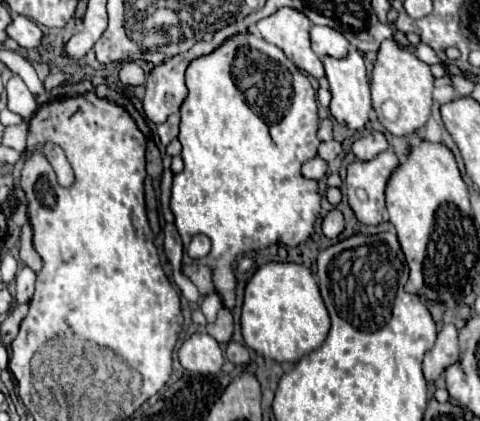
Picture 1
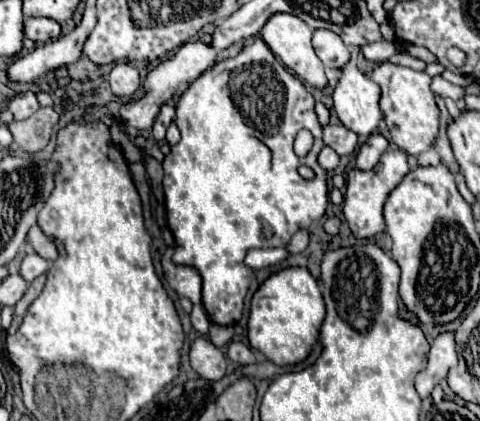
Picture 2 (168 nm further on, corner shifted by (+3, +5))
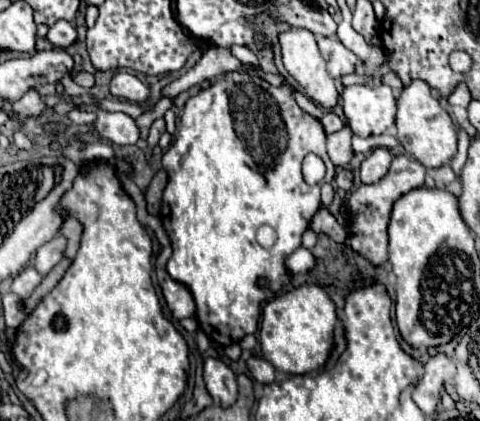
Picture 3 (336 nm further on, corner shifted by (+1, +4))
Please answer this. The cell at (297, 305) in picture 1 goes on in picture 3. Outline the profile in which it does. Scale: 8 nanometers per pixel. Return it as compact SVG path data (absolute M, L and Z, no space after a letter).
M316 285L296 287L274 301L270 301L262 311L260 323L260 347L262 357L270 361L278 371L302 375L320 369L334 347L334 325L336 325L336 305L326 295L324 289Z

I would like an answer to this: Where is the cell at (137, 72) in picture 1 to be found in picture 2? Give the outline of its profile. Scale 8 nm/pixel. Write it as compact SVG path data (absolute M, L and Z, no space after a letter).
M118 62L118 64L112 68L108 80L110 80L112 92L114 92L116 96L122 96L122 98L124 98L124 96L132 96L132 94L140 88L138 70L136 70L132 64L128 64L128 62Z

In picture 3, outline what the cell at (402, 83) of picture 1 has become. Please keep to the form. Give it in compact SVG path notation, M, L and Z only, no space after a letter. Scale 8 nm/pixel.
M414 81L402 89L398 99L398 113L396 113L396 127L398 127L398 141L406 153L410 153L416 161L420 161L426 169L438 169L448 165L456 155L458 135L456 125L450 115L440 107L438 99L432 97L430 87L422 81Z

